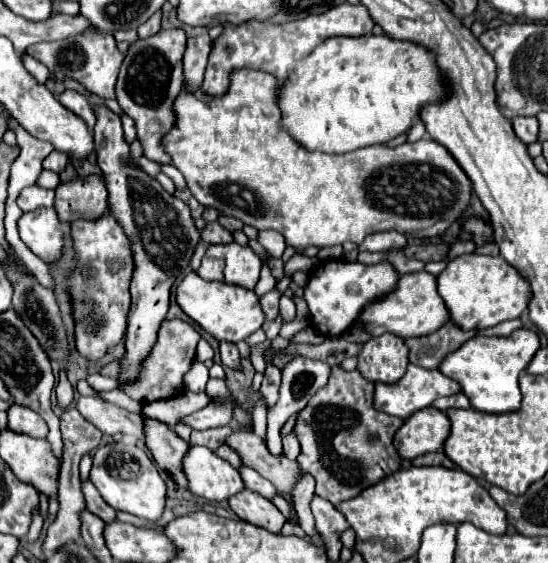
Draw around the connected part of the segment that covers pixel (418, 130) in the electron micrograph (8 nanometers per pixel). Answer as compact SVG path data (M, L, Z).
M415 118L414 124L407 134L407 140L409 142L416 142L426 135L425 125L420 118Z

